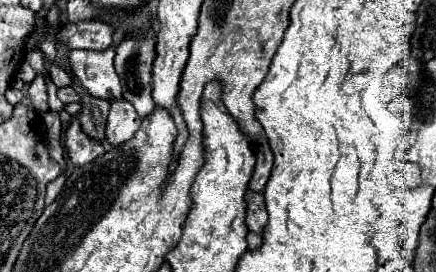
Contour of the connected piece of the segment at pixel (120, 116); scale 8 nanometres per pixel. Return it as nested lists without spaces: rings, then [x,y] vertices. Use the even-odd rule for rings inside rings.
[[[113,100],[109,118],[107,118],[107,142],[111,146],[119,146],[135,136],[135,132],[141,126],[139,114],[135,114],[135,108],[127,100]]]

